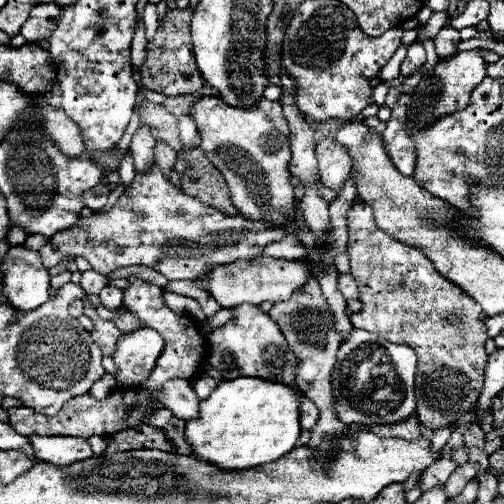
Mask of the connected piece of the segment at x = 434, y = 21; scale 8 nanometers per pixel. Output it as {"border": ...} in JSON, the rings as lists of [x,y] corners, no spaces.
{"border":[[[444,10],[444,12],[434,12],[432,14],[432,18],[428,20],[428,24],[426,24],[426,28],[424,30],[420,30],[420,36],[418,36],[418,42],[422,42],[422,38],[424,36],[436,36],[436,32],[440,30],[440,28],[444,28],[446,24],[450,22],[450,14],[448,14],[448,10]]]}

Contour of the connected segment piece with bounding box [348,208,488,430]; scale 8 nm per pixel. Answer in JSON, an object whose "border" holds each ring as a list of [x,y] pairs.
{"border":[[[368,212],[348,214],[348,256],[350,256],[350,272],[360,288],[360,302],[364,308],[358,314],[350,316],[354,328],[362,328],[382,336],[392,344],[406,344],[418,354],[418,372],[416,372],[416,416],[420,424],[430,430],[450,428],[454,420],[458,420],[464,412],[476,406],[480,390],[484,386],[484,366],[488,354],[484,350],[486,334],[486,314],[472,298],[464,296],[460,288],[444,280],[434,268],[434,264],[414,246],[404,244],[384,230],[380,230],[374,222],[374,214]]]}

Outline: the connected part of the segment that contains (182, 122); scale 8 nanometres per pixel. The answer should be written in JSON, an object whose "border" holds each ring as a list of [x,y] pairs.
{"border":[[[184,114],[178,118],[178,128],[180,128],[180,140],[186,148],[192,148],[192,140],[194,136],[198,134],[198,128],[196,128],[196,122],[192,120],[190,114]]]}

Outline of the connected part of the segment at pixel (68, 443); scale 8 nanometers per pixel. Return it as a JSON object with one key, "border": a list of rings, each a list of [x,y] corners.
{"border":[[[30,436],[32,448],[38,460],[56,464],[56,466],[70,466],[74,462],[90,458],[94,452],[88,440],[70,438],[70,436]]]}

